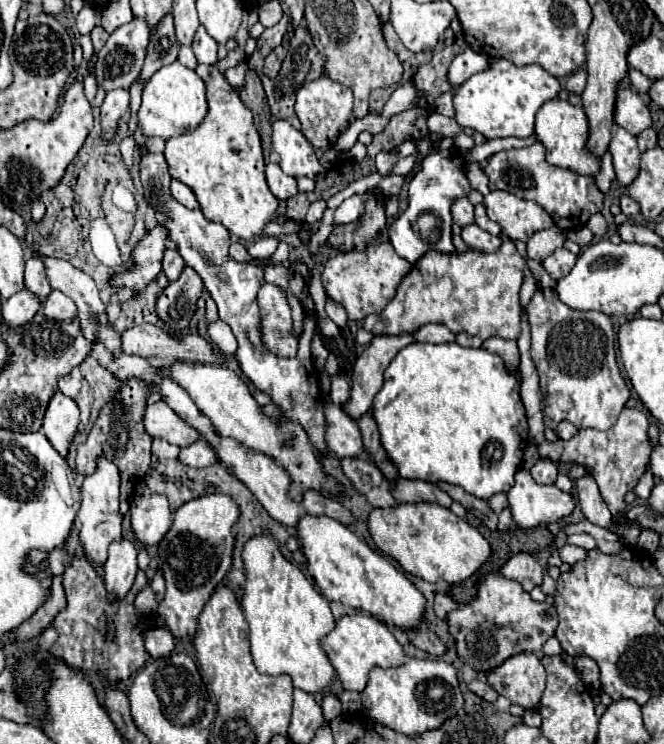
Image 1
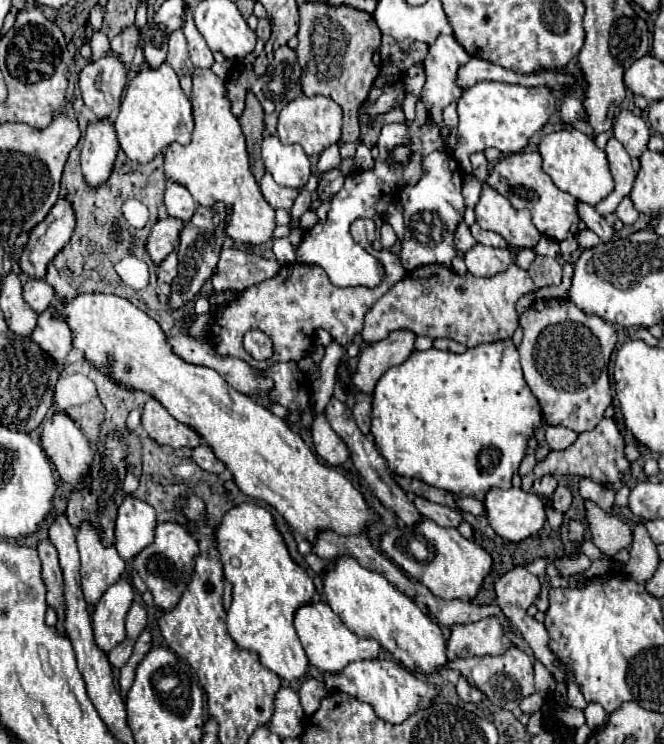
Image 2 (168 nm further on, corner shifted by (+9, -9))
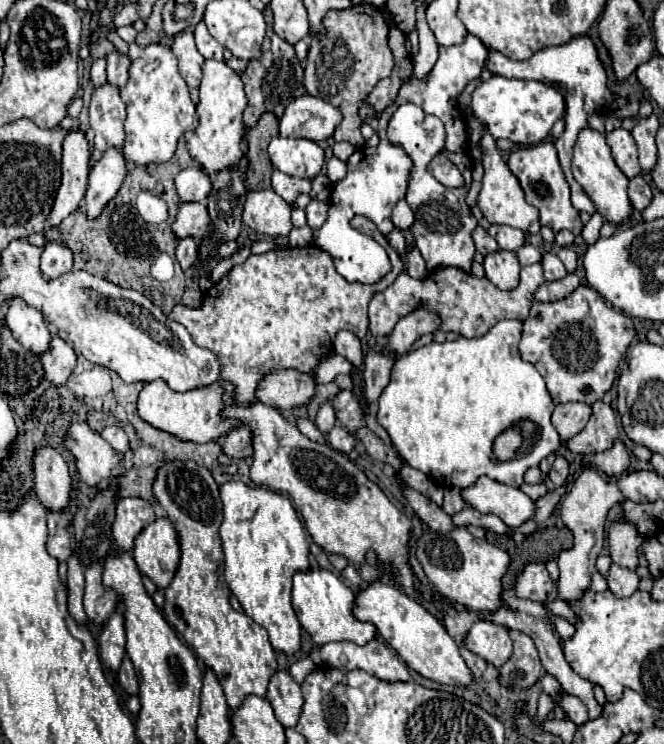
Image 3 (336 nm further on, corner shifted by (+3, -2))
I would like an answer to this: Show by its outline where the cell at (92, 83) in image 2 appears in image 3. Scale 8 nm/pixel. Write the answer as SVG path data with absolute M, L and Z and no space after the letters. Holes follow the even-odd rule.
M104 84L94 90L90 104L90 126L94 130L94 150L90 162L96 164L108 148L122 148L124 144L126 110L120 100L120 90Z

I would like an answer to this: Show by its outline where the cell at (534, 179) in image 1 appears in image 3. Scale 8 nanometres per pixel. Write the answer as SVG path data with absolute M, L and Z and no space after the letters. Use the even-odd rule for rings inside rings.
M540 142L536 146L514 148L508 158L508 168L520 180L520 186L526 192L526 200L538 208L540 224L552 228L554 232L566 228L566 230L574 232L576 236L580 234L582 222L580 222L578 210L570 202L570 188L568 188L568 182L564 178L560 164L558 164L558 152L552 142Z

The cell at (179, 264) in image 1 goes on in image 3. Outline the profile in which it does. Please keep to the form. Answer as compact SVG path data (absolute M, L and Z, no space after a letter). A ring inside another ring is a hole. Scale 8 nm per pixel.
M182 238L176 248L176 258L182 270L188 270L198 260L198 244L194 238Z

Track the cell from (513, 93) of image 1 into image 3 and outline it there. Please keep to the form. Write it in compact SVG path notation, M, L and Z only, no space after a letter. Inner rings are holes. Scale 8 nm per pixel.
M494 76L492 80L484 82L480 88L476 88L472 96L472 116L468 118L468 142L470 146L478 144L482 138L482 124L488 124L490 134L498 138L508 138L516 144L538 144L542 142L554 122L558 122L566 112L564 96L550 88L544 82L538 80L516 80L516 78L504 78Z

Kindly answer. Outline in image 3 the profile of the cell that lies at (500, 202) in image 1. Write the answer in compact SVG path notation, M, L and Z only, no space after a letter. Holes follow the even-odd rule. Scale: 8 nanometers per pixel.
M484 130L480 144L484 148L484 160L482 160L484 176L482 176L482 188L480 188L480 194L478 194L478 208L482 210L482 214L492 224L506 224L506 226L520 228L526 234L538 234L540 232L538 210L526 202L524 192L522 192L522 186L518 184L518 178L510 172L510 168L506 166L506 162L498 154L496 140L490 136L488 130Z

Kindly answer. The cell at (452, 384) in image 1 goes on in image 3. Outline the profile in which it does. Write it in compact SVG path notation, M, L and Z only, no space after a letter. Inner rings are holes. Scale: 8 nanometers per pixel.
M500 320L496 326L490 328L490 332L480 338L460 336L454 342L430 342L414 352L402 354L396 360L390 384L380 396L378 424L386 428L394 442L394 448L412 468L422 470L426 476L442 486L466 488L486 474L496 482L518 488L520 484L524 484L524 472L528 468L538 466L540 460L544 460L548 454L558 452L566 444L566 440L560 438L550 422L554 402L546 390L544 378L530 362L524 362L520 358L520 334L520 320ZM522 420L528 420L532 422L532 426L536 426L538 440L526 440L526 452L522 456L516 456L508 462L498 462L492 452L496 436Z

